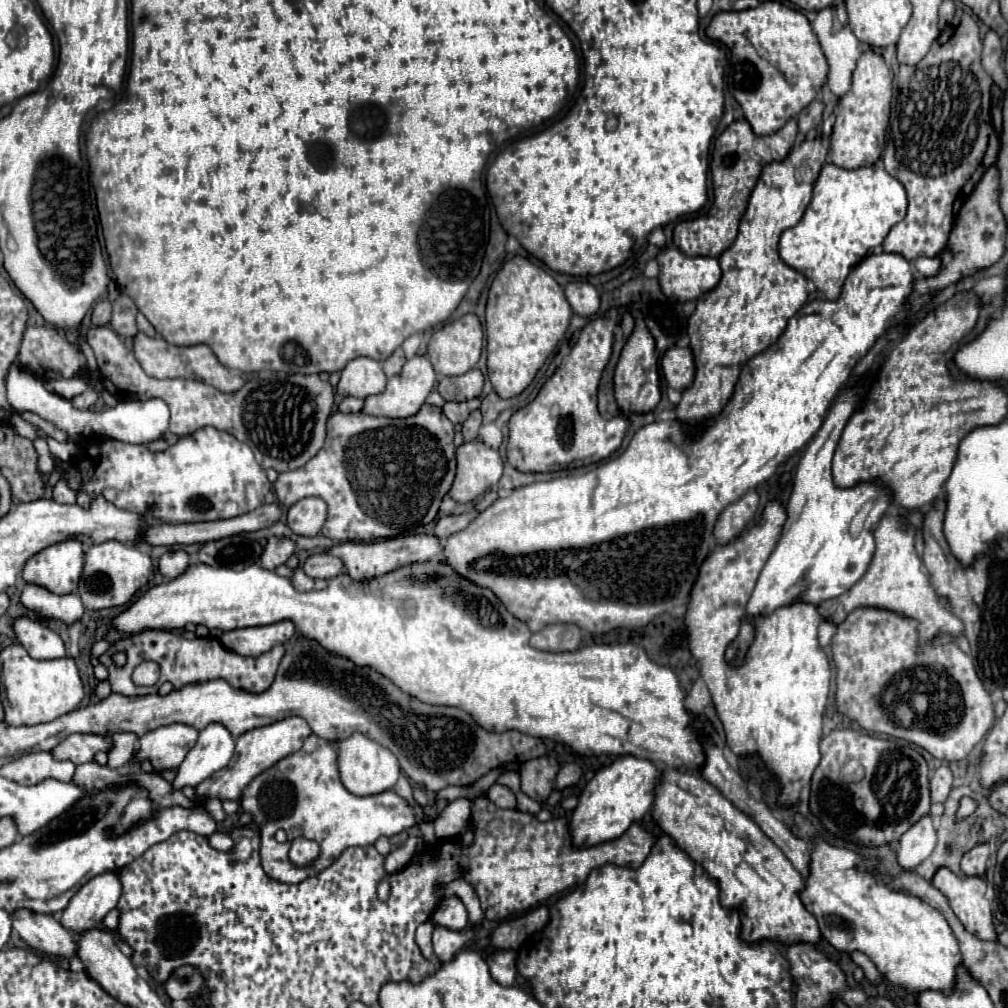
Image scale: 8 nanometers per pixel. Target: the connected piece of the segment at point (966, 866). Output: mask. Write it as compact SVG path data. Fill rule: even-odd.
M979 844L977 848L969 850L961 860L961 872L965 876L985 876L987 860L991 856L989 844Z

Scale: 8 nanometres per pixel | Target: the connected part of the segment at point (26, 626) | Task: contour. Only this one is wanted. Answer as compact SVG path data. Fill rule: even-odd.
M21 616L13 622L13 632L17 642L35 660L53 660L65 656L65 644L61 636L37 620Z

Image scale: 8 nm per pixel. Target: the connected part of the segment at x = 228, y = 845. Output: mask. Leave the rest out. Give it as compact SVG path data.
M213 832L213 836L209 836L207 840L209 840L209 846L213 846L215 850L221 850L221 852L229 852L233 848L231 836L223 834L223 832Z

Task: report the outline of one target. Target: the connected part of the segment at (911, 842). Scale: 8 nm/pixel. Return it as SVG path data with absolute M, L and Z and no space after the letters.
M925 816L901 836L897 848L899 866L905 870L913 870L933 852L935 844L937 844L937 832L933 828L931 818Z

